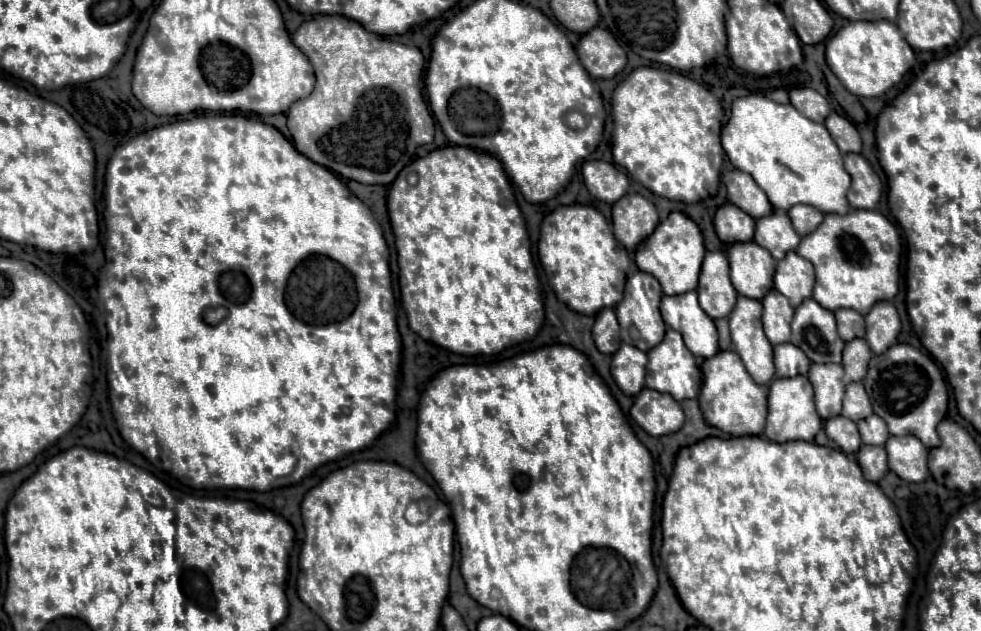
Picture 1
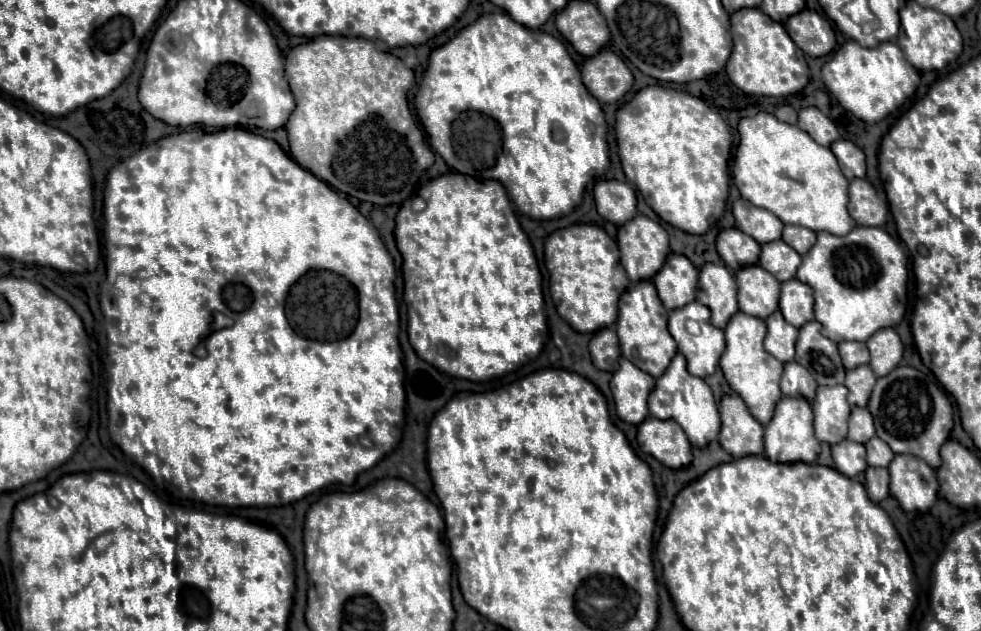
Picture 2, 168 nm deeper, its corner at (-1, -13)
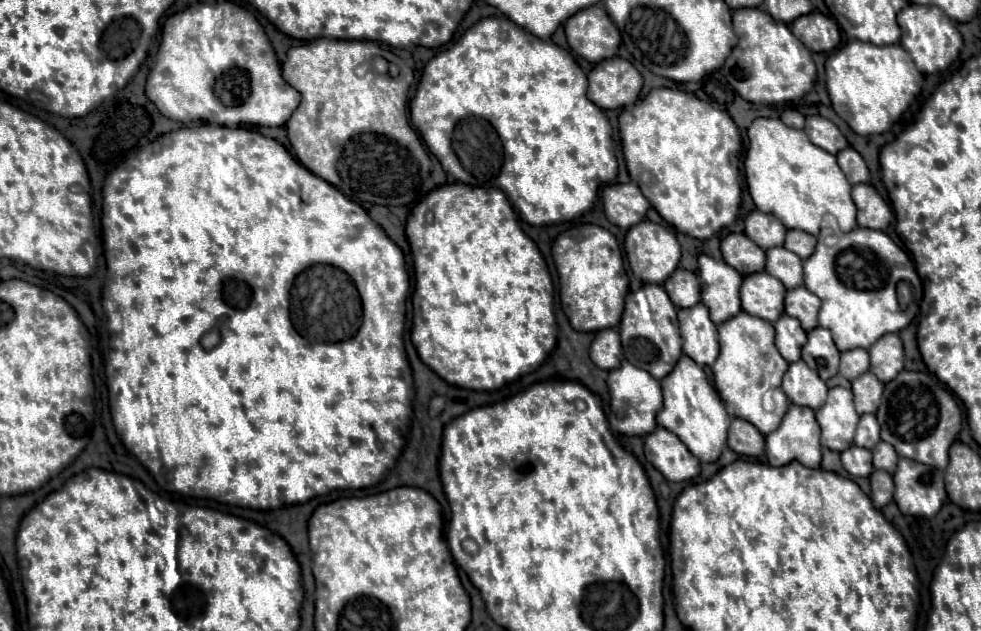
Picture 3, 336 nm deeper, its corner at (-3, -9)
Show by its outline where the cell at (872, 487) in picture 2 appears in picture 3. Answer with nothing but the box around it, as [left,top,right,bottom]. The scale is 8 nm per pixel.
[871,471,893,509]

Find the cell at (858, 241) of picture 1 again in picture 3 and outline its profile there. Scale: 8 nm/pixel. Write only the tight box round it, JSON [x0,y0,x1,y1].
[803,227,923,351]

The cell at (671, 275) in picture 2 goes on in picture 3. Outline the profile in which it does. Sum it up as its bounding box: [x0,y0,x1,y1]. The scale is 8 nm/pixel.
[663,267,699,307]

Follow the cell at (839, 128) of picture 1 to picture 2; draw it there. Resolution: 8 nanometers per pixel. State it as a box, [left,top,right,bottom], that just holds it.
[831,139,865,181]

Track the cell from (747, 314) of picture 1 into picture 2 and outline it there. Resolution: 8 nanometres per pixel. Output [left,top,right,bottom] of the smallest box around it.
[719,313,783,423]

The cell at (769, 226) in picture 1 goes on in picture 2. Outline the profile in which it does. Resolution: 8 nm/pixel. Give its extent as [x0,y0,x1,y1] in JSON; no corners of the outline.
[759,241,801,283]

